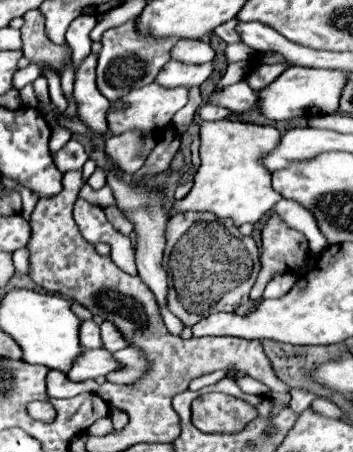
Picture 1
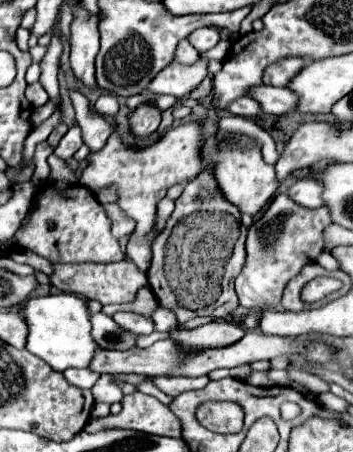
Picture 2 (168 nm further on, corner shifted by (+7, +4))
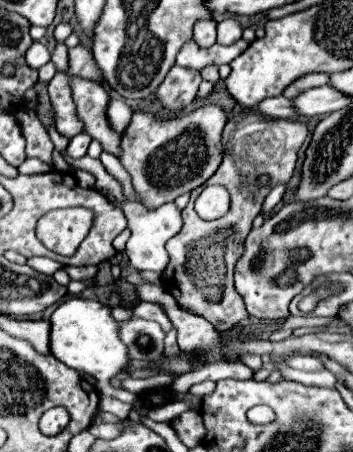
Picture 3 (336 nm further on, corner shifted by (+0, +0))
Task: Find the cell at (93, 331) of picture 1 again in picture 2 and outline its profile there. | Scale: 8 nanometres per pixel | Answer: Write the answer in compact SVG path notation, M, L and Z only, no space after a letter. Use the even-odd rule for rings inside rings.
M93 316L93 336L105 350L129 350L137 342L137 334L123 330L111 316Z

